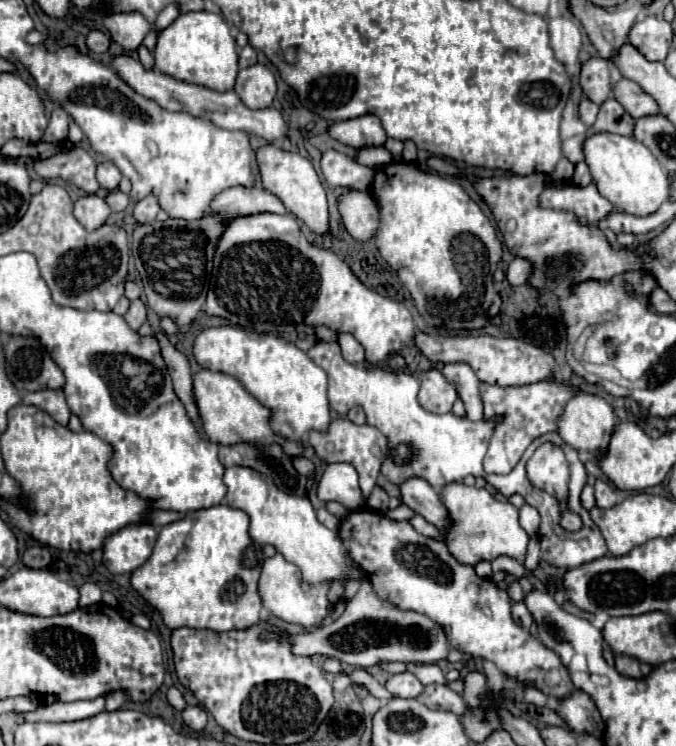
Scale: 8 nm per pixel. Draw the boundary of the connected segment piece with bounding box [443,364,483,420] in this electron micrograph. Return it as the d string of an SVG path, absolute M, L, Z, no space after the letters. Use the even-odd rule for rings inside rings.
M445 364L443 376L455 384L459 398L465 404L469 420L483 420L483 402L479 396L479 378L467 364Z

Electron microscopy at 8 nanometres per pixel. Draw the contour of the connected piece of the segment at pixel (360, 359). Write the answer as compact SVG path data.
M339 334L339 336L337 336L337 344L341 346L343 358L345 358L349 364L365 364L363 346L361 346L351 334Z

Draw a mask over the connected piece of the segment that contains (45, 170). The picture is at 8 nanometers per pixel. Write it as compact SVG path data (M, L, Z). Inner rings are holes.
M79 146L57 152L49 158L37 158L33 168L39 178L61 178L85 190L87 194L95 194L99 190L99 182L95 180L97 162L87 150Z

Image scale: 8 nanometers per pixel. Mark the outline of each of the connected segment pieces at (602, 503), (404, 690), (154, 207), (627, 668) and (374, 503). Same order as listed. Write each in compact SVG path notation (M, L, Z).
M597 480L595 482L595 506L597 508L611 508L617 504L617 494L613 492L613 488L603 482L603 480Z
M401 672L401 674L395 674L387 684L385 688L393 694L393 696L399 696L399 698L417 698L421 692L423 692L423 684L411 674L411 672Z
M147 196L147 198L143 198L143 200L139 200L139 202L135 204L133 218L137 220L137 224L153 224L157 212L159 212L157 198L155 198L155 196Z
M615 656L615 668L619 674L623 676L629 676L629 678L641 678L643 672L641 672L641 662L631 658L631 656Z
M375 486L369 494L369 508L379 512L379 514L385 514L389 510L389 496L387 492L381 488L381 486Z

